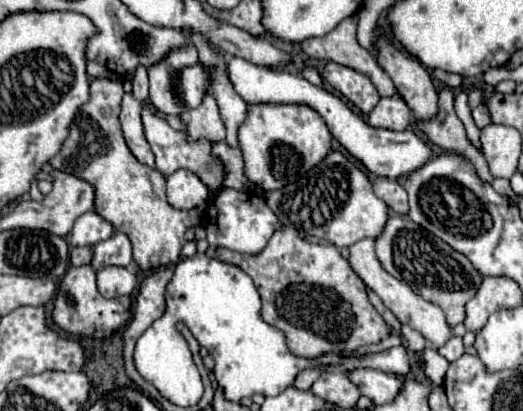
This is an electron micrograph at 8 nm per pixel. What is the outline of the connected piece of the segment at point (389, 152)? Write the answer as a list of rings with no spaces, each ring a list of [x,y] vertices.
[[[232,58],[228,62],[228,76],[234,84],[234,90],[242,96],[248,104],[260,104],[260,102],[272,102],[272,104],[306,104],[314,108],[324,122],[328,124],[332,136],[354,156],[358,158],[368,172],[374,172],[376,176],[384,178],[402,178],[408,172],[414,172],[416,168],[424,166],[432,158],[432,146],[424,142],[420,136],[416,136],[412,130],[394,132],[394,130],[382,130],[368,126],[358,114],[354,114],[340,98],[326,92],[324,88],[318,88],[310,84],[302,76],[288,74],[286,70],[274,70],[274,68],[262,68],[246,62],[244,58]]]

